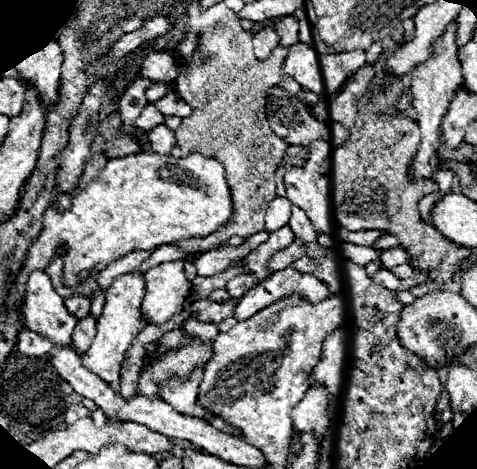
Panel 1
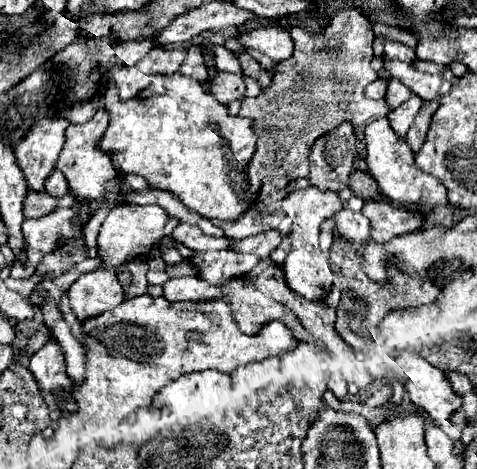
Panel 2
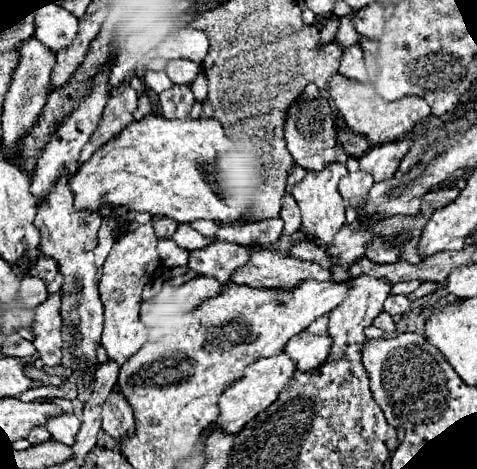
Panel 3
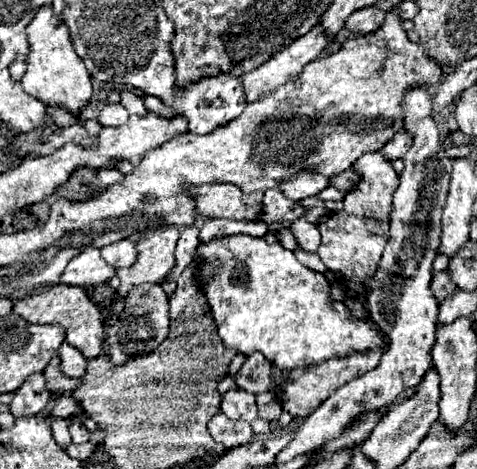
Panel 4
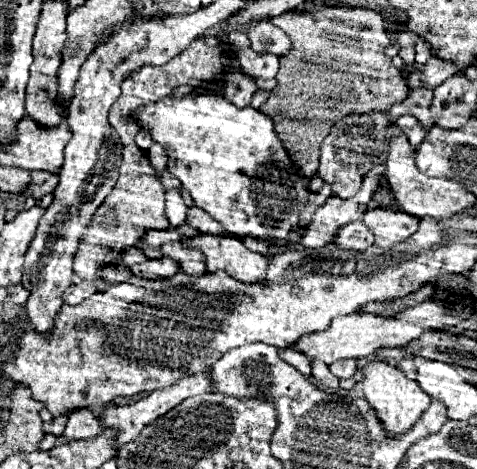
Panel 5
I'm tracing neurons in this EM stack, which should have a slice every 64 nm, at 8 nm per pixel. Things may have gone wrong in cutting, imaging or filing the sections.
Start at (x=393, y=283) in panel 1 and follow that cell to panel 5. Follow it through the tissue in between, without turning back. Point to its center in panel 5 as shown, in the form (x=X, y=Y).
(x=321, y=371)

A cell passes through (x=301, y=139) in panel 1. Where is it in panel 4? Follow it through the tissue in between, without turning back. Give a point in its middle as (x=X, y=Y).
(x=142, y=323)

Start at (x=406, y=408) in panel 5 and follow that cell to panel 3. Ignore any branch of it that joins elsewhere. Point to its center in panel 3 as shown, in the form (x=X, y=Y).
(x=458, y=328)

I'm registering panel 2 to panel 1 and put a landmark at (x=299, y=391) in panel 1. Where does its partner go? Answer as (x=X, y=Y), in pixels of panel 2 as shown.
(x=163, y=389)

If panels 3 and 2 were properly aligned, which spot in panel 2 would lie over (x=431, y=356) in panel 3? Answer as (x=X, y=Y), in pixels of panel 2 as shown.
(x=369, y=437)

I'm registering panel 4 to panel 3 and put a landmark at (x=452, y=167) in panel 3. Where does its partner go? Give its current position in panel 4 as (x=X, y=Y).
(x=17, y=241)

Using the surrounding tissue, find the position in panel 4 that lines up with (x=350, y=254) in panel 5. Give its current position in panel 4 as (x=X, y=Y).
(x=129, y=233)

